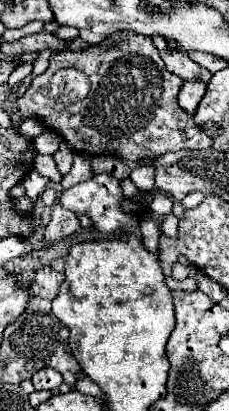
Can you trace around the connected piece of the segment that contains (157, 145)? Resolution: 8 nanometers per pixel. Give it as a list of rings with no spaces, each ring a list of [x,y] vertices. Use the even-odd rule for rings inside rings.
[[[125,30],[111,34],[111,38],[103,40],[99,46],[51,54],[49,68],[31,82],[17,104],[23,118],[37,116],[45,126],[55,128],[79,154],[139,160],[177,150],[203,150],[213,146],[213,140],[199,132],[193,116],[179,106],[177,94],[181,86],[183,78],[165,68],[153,40]],[[61,68],[77,68],[89,76],[91,92],[87,98],[69,106],[47,98],[49,80]]]

